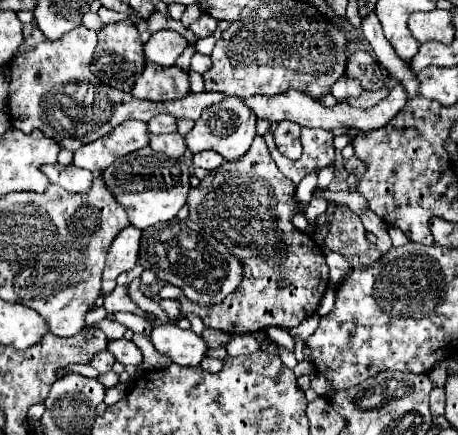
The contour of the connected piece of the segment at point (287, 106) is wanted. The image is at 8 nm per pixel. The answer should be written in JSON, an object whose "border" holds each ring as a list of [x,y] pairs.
{"border":[[[395,85],[389,91],[389,95],[385,99],[381,99],[371,109],[355,108],[346,103],[337,103],[332,107],[323,107],[319,101],[313,101],[307,93],[301,93],[301,91],[295,91],[295,89],[285,91],[285,93],[279,93],[279,95],[271,95],[271,97],[255,95],[251,99],[243,99],[243,101],[247,101],[247,107],[251,107],[259,119],[267,117],[273,123],[283,121],[283,119],[289,119],[289,121],[299,123],[301,127],[308,128],[333,130],[340,127],[353,127],[353,129],[361,129],[361,131],[375,131],[377,127],[385,127],[405,107],[405,103],[409,101],[409,97],[407,97],[403,85]]]}

